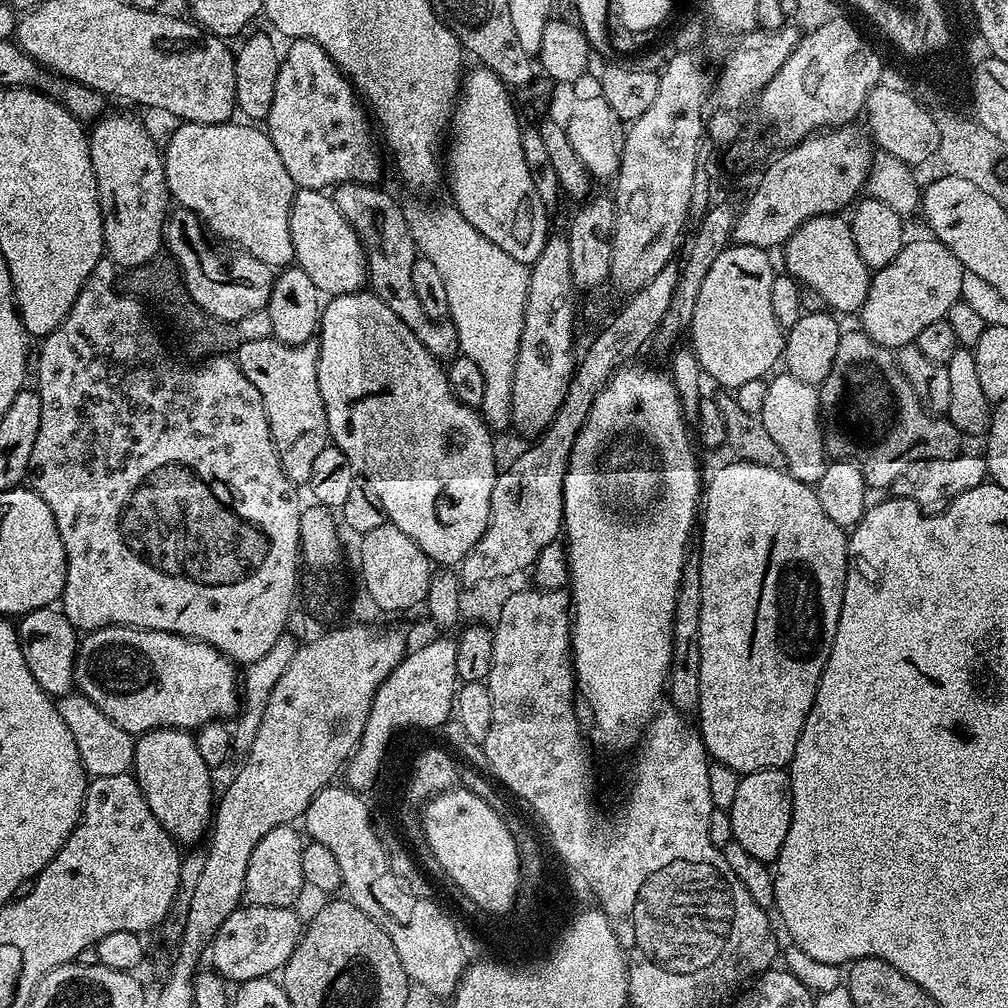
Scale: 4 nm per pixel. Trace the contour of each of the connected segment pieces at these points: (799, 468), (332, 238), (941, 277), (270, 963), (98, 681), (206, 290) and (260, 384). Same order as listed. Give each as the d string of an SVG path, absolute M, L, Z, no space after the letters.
M786 370L781 376L773 375L768 380L766 399L762 401L760 421L774 437L775 444L782 449L784 468L798 482L816 485L822 478L830 457L824 446L824 429L820 411L820 393L817 385L807 384L794 378Z
M309 188L297 189L288 212L288 229L295 250L295 263L309 275L321 295L341 296L361 291L367 285L367 252L352 224L338 210L332 198Z
M909 239L902 251L894 258L894 262L872 272L872 281L870 282L870 290L866 294L866 302L858 313L859 327L874 342L887 348L895 350L913 343L918 338L918 334L922 334L923 328L930 326L930 322L945 319L950 306L954 306L954 302L960 299L962 278L965 273L963 266L958 262L958 258L954 258L952 251L940 240L927 239Z
M254 903L236 908L230 918L222 922L211 942L211 971L217 972L228 982L243 982L279 973L290 954L294 954L302 935L302 920L300 924L294 913L292 908L275 908Z
M100 628L81 635L76 646L74 674L79 695L90 698L110 722L133 734L153 732L155 728L195 730L212 720L235 717L238 712L237 665L214 646L178 634L145 628Z
M173 207L164 225L166 252L176 261L190 298L214 318L235 322L259 308L267 309L272 293L273 269L243 250L227 256L212 248L206 226L189 208Z
M271 336L266 338L258 338L257 340L245 340L235 349L234 359L236 365L242 370L242 374L246 374L246 378L254 386L254 390L258 390L258 394L262 394L262 406L266 410L266 422L270 426L270 438L274 438L274 450L278 452L278 462L282 464L282 470L286 474L286 478L290 478L290 482L297 486L307 486L310 482L310 473L314 471L314 458L318 458L318 454L323 448L329 447L330 437L328 435L328 419L326 418L326 406L322 406L322 394L318 390L318 350L319 343L315 339L307 340L305 344L299 344L298 347L292 348L289 344L283 344L272 339Z

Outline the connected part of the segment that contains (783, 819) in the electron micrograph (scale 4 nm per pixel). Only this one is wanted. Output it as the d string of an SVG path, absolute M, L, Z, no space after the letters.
M767 768L745 772L738 782L738 791L731 808L727 809L732 827L732 838L753 858L774 862L786 842L792 821L792 783L783 768Z

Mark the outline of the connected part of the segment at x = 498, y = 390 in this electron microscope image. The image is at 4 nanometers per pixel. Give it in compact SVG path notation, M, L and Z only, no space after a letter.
M451 203L403 205L419 255L434 262L446 285L448 316L456 328L459 351L482 370L484 389L479 411L489 429L512 424L512 379L524 325L528 268L494 246Z

